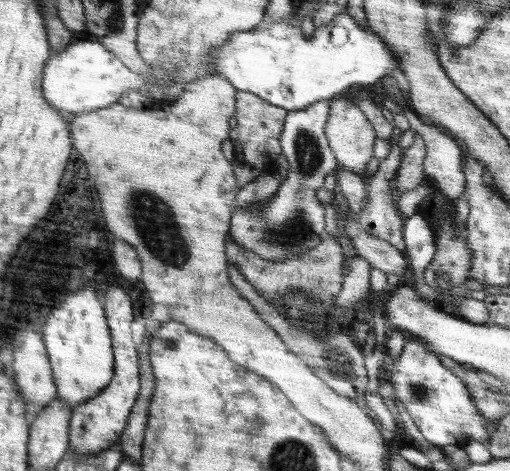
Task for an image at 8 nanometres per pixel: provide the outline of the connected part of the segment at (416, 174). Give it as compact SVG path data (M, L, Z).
M416 133L414 143L401 157L399 170L395 174L394 193L404 194L404 192L408 192L408 190L416 190L422 182L425 182L427 176L424 174L422 166L426 151L423 138Z

